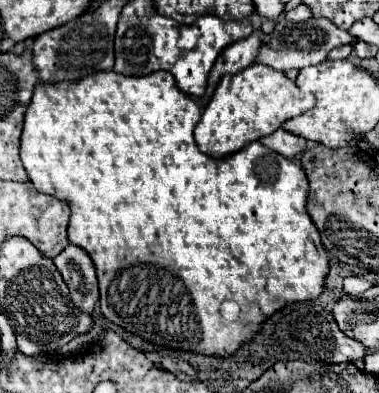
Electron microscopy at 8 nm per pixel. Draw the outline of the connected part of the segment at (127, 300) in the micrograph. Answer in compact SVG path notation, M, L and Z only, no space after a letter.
M102 72L100 76L88 76L88 80L80 80L80 84L38 84L26 110L20 158L38 192L50 194L70 206L72 214L68 240L74 246L80 246L96 266L100 284L100 312L104 318L162 348L178 348L182 352L228 358L234 356L242 344L252 342L268 316L282 310L286 304L318 298L324 290L324 278L328 276L330 266L324 246L316 244L316 240L320 242L320 234L316 234L318 230L306 212L308 180L304 170L292 160L264 148L260 142L252 142L232 156L214 160L202 154L192 138L198 120L198 102L184 96L168 72L154 72L148 78L128 78L116 72Z

